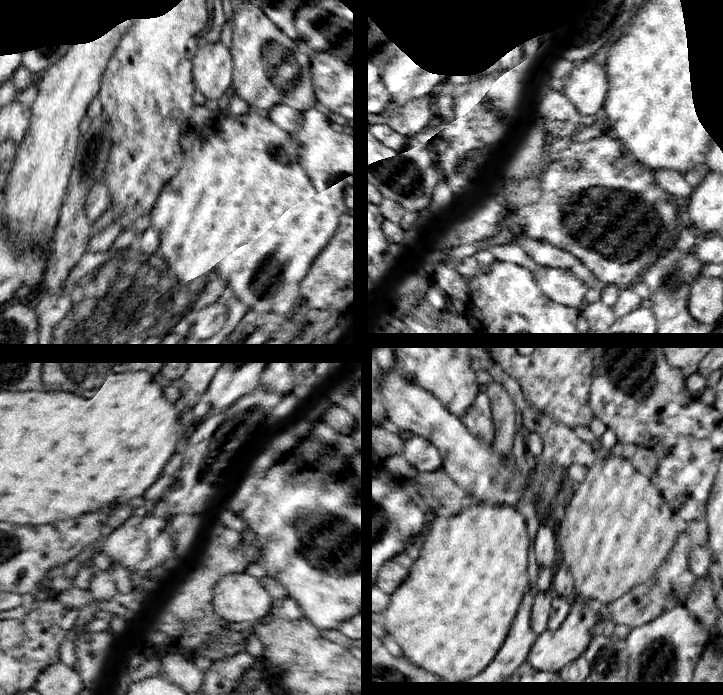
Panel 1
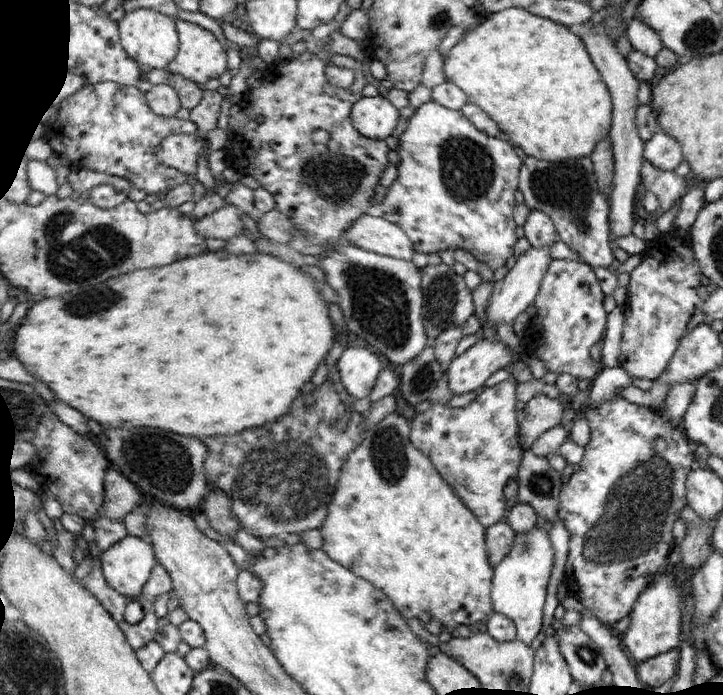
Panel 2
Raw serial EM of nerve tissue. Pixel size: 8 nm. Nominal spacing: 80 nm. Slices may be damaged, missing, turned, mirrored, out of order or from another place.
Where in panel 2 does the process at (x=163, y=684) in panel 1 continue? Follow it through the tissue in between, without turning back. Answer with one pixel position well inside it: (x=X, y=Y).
(x=273, y=16)

